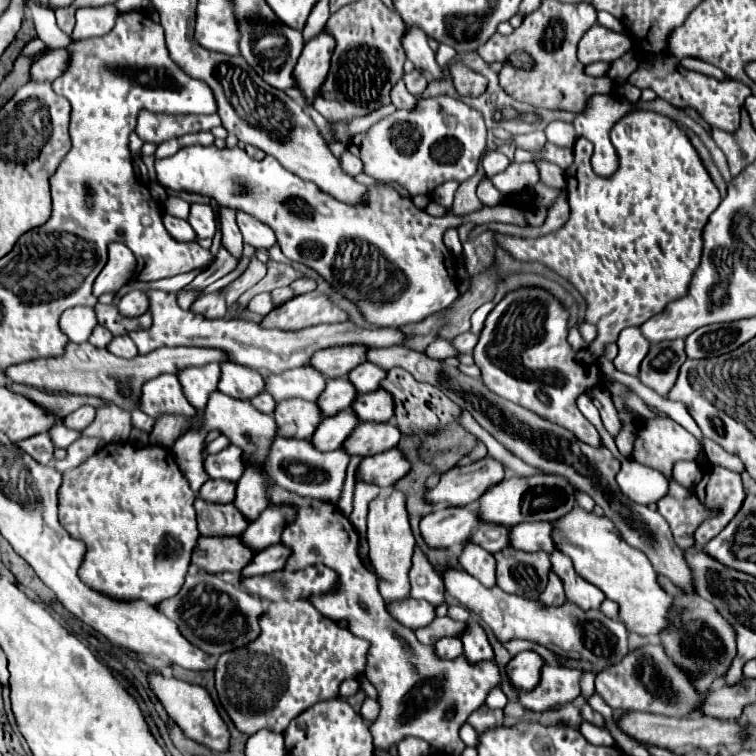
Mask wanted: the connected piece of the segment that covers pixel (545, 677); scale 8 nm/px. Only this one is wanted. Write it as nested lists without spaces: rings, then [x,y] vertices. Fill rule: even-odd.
[[[545,664],[541,670],[541,682],[531,692],[521,692],[519,700],[529,710],[551,710],[555,706],[565,706],[581,696],[581,676],[583,670],[569,670]]]

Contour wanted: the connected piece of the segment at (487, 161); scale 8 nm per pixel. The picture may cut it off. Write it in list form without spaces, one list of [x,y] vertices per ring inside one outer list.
[[[495,150],[495,152],[489,152],[489,154],[483,158],[483,168],[485,168],[485,172],[487,172],[487,178],[491,178],[493,174],[503,172],[509,164],[511,164],[509,158],[507,158],[505,154],[497,152],[497,150]]]

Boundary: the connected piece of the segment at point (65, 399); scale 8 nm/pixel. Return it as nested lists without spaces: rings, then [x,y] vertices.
[[[9,384],[9,390],[13,392],[21,392],[25,394],[29,400],[41,404],[43,408],[47,408],[49,412],[55,412],[59,416],[67,416],[69,412],[77,410],[77,406],[81,406],[83,402],[91,402],[93,406],[97,408],[103,408],[107,406],[109,402],[105,402],[103,398],[83,398],[83,396],[51,396],[51,394],[45,394],[37,388],[31,388],[31,386],[23,386],[23,384]]]

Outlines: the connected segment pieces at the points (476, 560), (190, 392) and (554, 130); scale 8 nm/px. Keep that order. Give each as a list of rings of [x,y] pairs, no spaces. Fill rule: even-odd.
[[[465,544],[459,556],[459,564],[467,574],[477,578],[483,586],[495,586],[495,558],[479,546]]]
[[[205,364],[205,366],[191,366],[179,372],[181,388],[185,390],[185,398],[201,410],[207,404],[209,394],[217,388],[219,378],[219,364]]]
[[[551,122],[547,128],[545,128],[545,134],[547,134],[547,140],[551,144],[557,144],[557,146],[573,146],[575,140],[577,140],[577,134],[575,134],[575,128],[573,124],[569,122]]]

